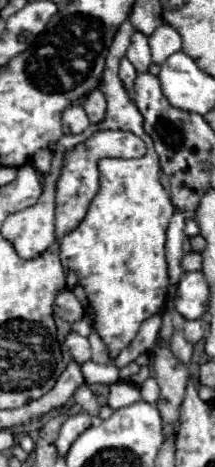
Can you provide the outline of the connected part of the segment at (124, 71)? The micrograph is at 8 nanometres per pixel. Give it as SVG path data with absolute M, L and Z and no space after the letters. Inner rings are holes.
M123 57L121 63L119 63L119 77L121 77L123 85L131 91L133 89L133 81L137 77L137 71L135 71L135 67L131 65L131 61L127 57Z

